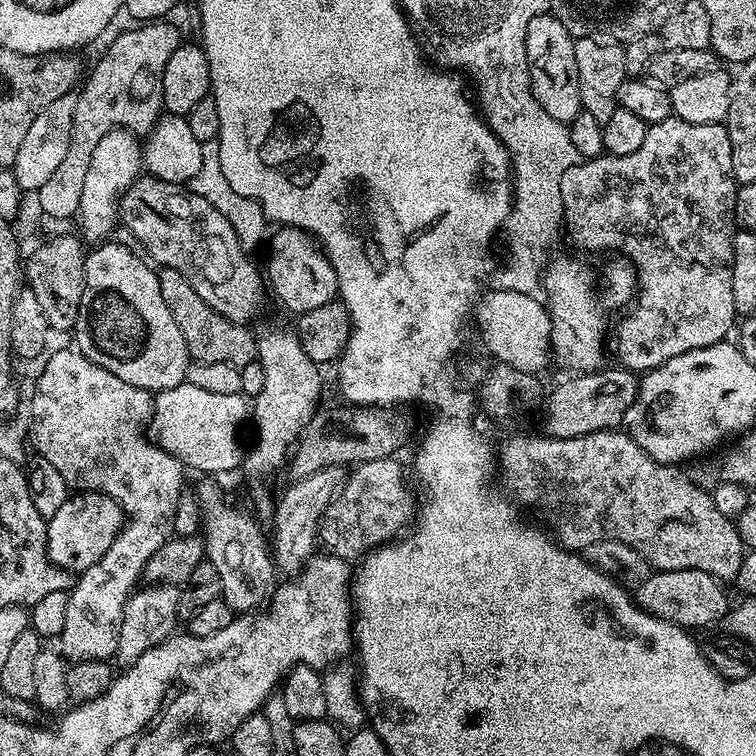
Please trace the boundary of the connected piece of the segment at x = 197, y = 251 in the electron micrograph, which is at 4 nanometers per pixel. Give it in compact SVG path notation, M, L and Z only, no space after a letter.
M141 174L136 177L128 191L120 198L118 205L118 220L121 225L128 227L128 232L141 244L139 247L150 257L153 265L160 268L173 268L194 286L194 294L206 302L218 314L230 318L236 324L247 325L248 319L260 308L260 303L266 296L266 280L256 269L249 253L238 242L238 234L234 234L234 226L222 218L219 210L214 210L206 198L202 198L191 187L174 182L162 182L162 178Z

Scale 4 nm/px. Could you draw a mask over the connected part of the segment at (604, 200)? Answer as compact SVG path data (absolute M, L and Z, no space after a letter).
M670 115L662 122L657 124L648 125L646 130L646 139L642 142L642 147L639 150L634 150L634 154L622 154L621 156L602 155L596 156L593 160L581 159L580 163L570 166L570 170L566 170L566 174L562 174L562 182L560 183L560 189L562 190L562 206L564 207L564 226L563 231L568 232L568 236L572 239L572 244L576 248L584 247L588 252L616 252L612 254L619 254L621 257L627 258L632 267L636 269L638 273L638 291L634 297L634 303L631 305L632 312L628 312L620 320L620 325L616 328L616 337L611 337L610 340L610 352L616 355L615 363L619 367L627 368L629 372L637 374L643 374L648 372L651 368L657 368L662 366L666 362L670 362L670 358L678 358L678 354L686 354L690 350L702 350L702 346L714 346L721 343L725 339L728 331L734 328L737 323L738 317L736 315L736 307L734 306L734 286L732 285L732 279L734 278L734 246L732 245L732 238L734 235L734 213L736 211L736 190L738 187L738 181L734 174L734 166L732 165L732 151L730 150L730 134L727 127L724 124L699 124L698 122L686 122L682 118L678 118L676 115Z

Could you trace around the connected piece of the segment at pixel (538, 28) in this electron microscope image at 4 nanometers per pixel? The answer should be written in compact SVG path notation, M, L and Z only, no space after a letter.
M551 11L530 18L530 26L526 30L526 58L532 93L534 98L538 98L538 106L542 106L542 110L546 110L550 118L565 126L571 125L572 119L582 110L578 86L578 58L574 58L575 45L574 37Z

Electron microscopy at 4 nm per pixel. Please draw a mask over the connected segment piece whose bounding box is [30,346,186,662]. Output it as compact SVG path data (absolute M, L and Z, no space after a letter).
M75 347L60 348L52 357L49 355L44 360L44 369L35 377L36 393L32 396L32 436L30 432L30 444L36 447L34 450L36 456L46 458L46 462L50 462L50 466L54 466L54 470L58 470L58 474L62 474L62 478L66 478L69 489L80 489L85 492L104 492L110 498L114 498L120 504L120 508L126 513L126 523L120 529L119 534L114 538L114 542L110 546L110 550L106 550L106 554L102 554L102 558L98 558L98 562L94 566L90 566L86 571L79 573L75 577L74 583L68 592L68 605L66 606L66 626L62 626L62 634L58 637L58 648L61 653L69 661L78 660L107 660L111 661L118 650L118 634L122 630L122 618L124 617L124 607L128 601L128 597L137 591L138 585L141 583L144 567L146 562L150 562L150 558L154 558L154 552L161 548L167 540L172 539L174 533L174 514L178 510L178 502L180 501L180 493L185 491L184 472L185 465L180 463L178 458L174 458L165 448L160 447L155 439L144 437L144 428L149 427L152 418L152 405L154 403L153 393L148 392L145 388L138 386L130 386L130 382L122 382L122 378L118 378L118 374L110 374L110 370L106 370L102 366L98 366L94 362L90 362Z

